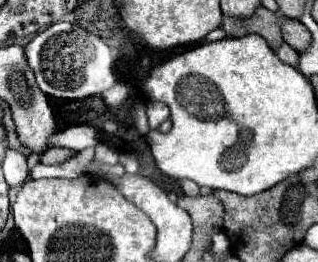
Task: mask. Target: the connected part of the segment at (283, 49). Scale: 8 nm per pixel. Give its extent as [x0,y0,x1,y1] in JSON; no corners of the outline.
[276,42,298,66]

